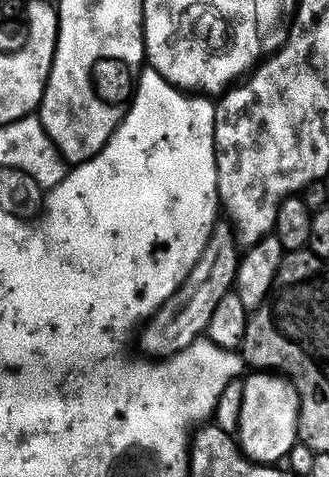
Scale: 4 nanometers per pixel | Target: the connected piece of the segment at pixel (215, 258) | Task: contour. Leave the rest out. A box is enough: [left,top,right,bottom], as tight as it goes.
[140,222,241,361]

